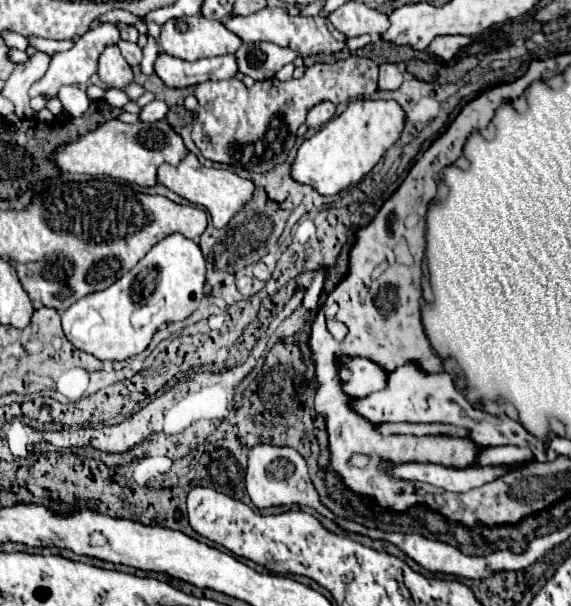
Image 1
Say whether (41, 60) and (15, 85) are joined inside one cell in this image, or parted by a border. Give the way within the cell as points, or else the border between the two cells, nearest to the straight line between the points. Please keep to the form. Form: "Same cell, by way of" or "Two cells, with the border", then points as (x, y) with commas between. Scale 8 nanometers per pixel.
Same cell, by way of (27, 74)

